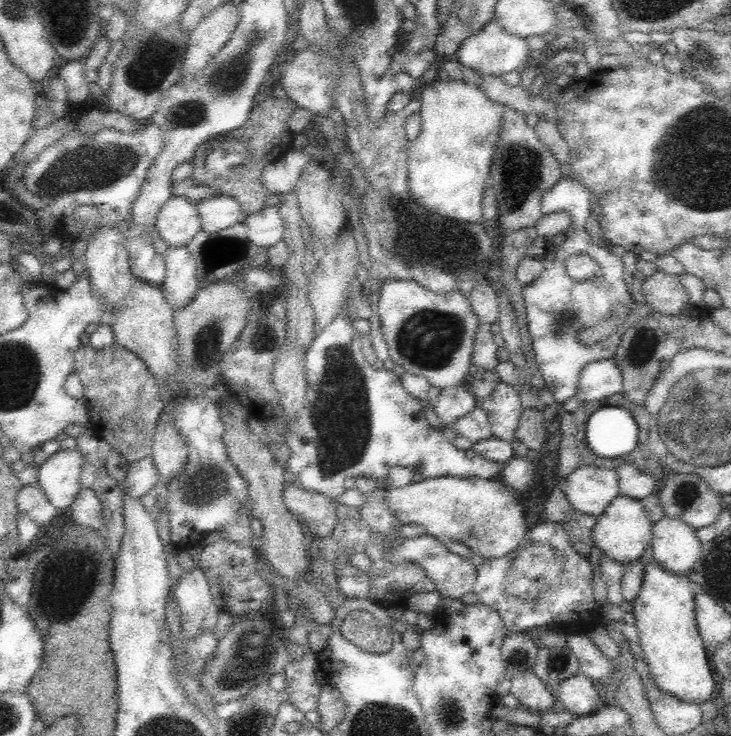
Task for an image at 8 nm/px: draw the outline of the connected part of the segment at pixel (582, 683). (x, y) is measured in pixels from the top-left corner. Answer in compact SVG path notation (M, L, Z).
M578 674L557 683L554 697L575 717L595 713L600 708L602 698L590 678Z

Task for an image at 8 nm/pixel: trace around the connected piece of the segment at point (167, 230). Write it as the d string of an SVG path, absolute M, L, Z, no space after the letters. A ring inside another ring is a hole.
M173 196L162 206L155 225L158 229L158 238L168 247L186 246L201 230L197 205Z

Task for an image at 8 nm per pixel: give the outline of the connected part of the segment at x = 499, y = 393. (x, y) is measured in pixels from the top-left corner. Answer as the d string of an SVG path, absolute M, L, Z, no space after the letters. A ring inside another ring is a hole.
M500 381L487 397L477 400L476 406L486 411L494 438L508 442L515 440L523 412L517 386Z

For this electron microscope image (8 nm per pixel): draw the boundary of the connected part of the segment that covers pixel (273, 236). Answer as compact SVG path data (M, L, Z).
M265 207L256 214L248 215L243 224L248 229L248 239L265 250L282 241L284 222L278 207Z

